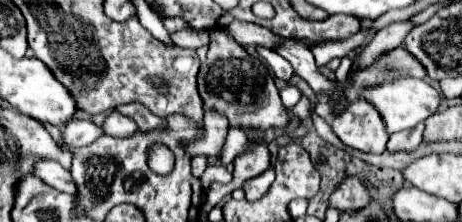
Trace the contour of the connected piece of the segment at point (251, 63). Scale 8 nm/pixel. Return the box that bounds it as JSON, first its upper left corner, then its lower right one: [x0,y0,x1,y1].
[197,30,311,128]

